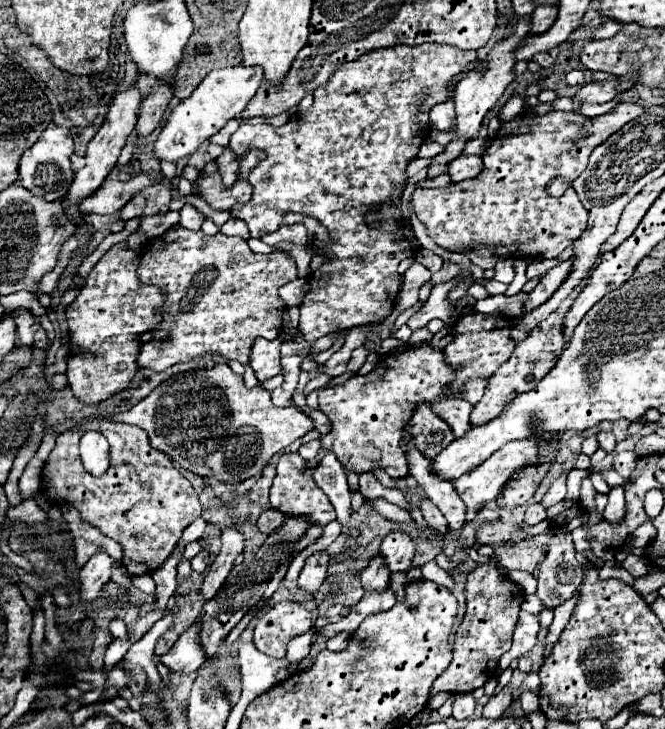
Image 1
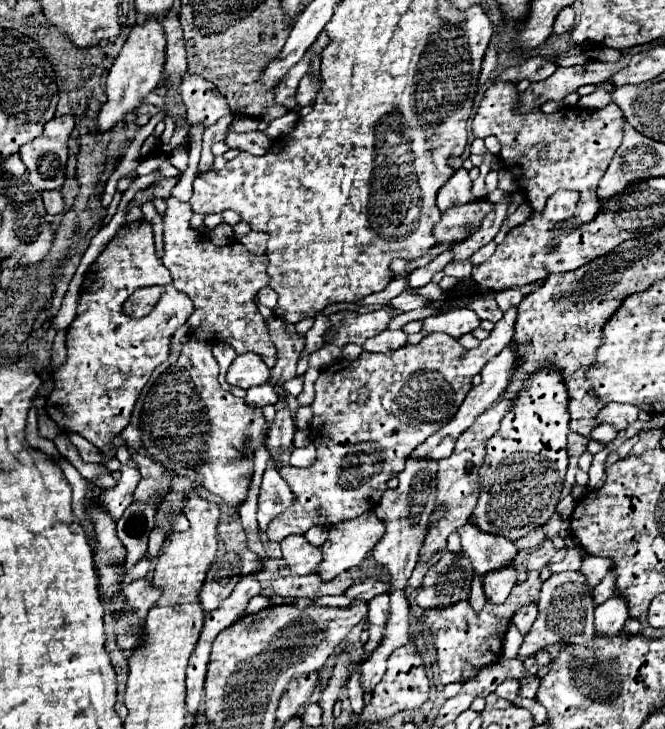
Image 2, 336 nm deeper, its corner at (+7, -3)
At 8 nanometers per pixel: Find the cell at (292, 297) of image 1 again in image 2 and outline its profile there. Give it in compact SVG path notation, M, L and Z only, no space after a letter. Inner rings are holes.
M264 286L260 292L258 292L258 302L262 304L262 306L268 306L268 308L276 308L276 300L278 300L278 294L274 292L274 288L270 288L270 286Z

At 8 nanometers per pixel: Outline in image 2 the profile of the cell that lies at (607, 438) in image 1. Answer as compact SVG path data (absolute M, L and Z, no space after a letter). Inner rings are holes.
M612 402L604 410L600 410L600 416L596 416L596 424L610 424L620 432L638 420L638 412L640 410L632 404L614 404Z

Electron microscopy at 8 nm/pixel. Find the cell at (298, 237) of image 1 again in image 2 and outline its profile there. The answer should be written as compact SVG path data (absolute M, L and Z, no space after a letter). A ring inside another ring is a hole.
M250 232L244 238L240 238L238 242L242 242L254 254L264 254L266 252L266 242L268 242L268 234L264 234L264 232Z

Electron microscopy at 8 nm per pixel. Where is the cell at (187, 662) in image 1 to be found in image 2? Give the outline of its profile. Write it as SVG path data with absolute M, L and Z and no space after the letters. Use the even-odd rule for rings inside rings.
M214 578L204 580L202 590L200 590L200 604L204 608L204 616L206 616L206 612L216 610L216 606L232 594L234 584L236 582L232 582L232 580L226 582L226 584L222 584L220 580L214 580Z

